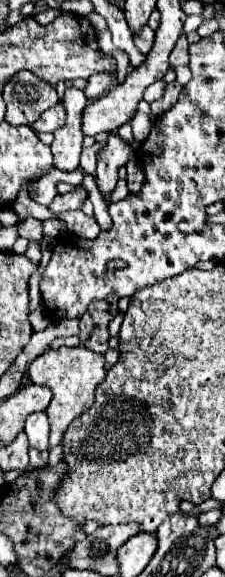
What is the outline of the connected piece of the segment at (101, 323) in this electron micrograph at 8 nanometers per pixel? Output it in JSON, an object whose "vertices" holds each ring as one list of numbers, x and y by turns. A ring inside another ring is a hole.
{"vertices":[[109,295,107,299,91,303,91,307,81,317,81,325,79,325,81,343,95,353,105,353,109,349,107,347,107,339,109,339,107,323,117,315,119,315,119,309,117,309,115,295]]}

